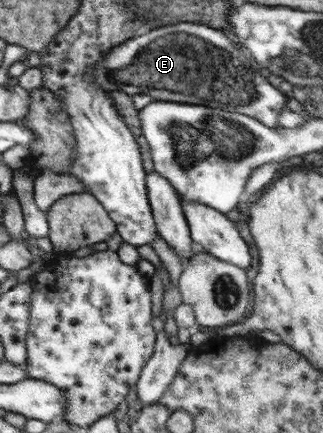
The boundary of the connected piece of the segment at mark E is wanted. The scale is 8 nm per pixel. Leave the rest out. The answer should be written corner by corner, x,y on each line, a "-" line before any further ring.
193,22
175,23
130,39
113,54
106,55
106,61
98,63
94,76
102,88
112,92
124,90
131,95
148,94
160,101
206,104
253,116
272,128
278,127
278,114
286,100
278,90
277,80
262,76
260,70
252,66
252,59
246,58
246,54
232,44
224,30

